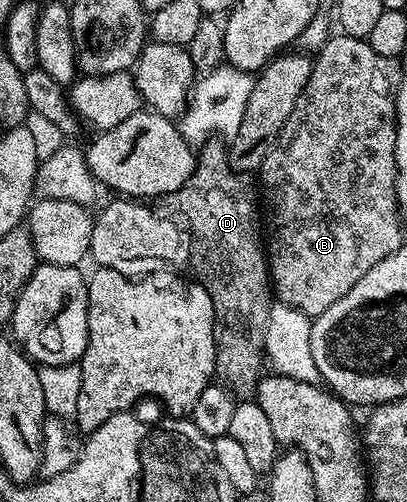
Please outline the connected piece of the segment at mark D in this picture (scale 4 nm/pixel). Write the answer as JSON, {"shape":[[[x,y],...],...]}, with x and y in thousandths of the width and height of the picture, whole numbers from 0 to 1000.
{"shape":[[[521,277],[509,283],[486,299],[479,317],[479,339],[464,349],[455,376],[457,382],[479,384],[479,392],[450,392],[452,388],[432,388],[425,384],[408,384],[405,390],[388,394],[386,416],[393,426],[400,428],[430,428],[420,424],[442,424],[445,430],[459,438],[457,454],[464,458],[464,528],[467,534],[479,534],[486,546],[484,558],[489,566],[504,572],[504,580],[514,580],[514,596],[523,596],[523,620],[528,622],[528,751],[531,757],[555,769],[570,785],[575,785],[580,797],[617,799],[624,797],[631,781],[631,769],[649,749],[651,737],[651,697],[656,685],[651,683],[651,667],[656,665],[656,653],[661,651],[661,620],[671,606],[671,570],[666,566],[666,538],[656,526],[656,506],[651,502],[651,480],[641,470],[636,472],[636,408],[627,402],[627,384],[631,392],[631,369],[624,359],[604,345],[585,345],[582,339],[568,331],[563,317],[558,315],[558,297],[550,283],[538,277]]]}

